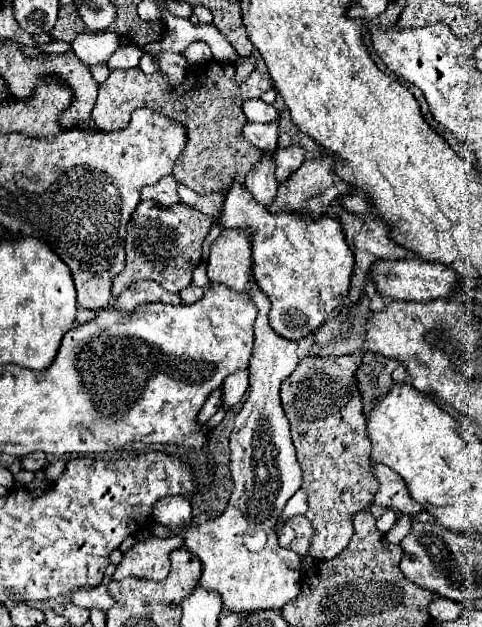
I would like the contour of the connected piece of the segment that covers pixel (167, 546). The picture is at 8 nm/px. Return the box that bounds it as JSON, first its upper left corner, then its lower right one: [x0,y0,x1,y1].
[114,536,184,580]

